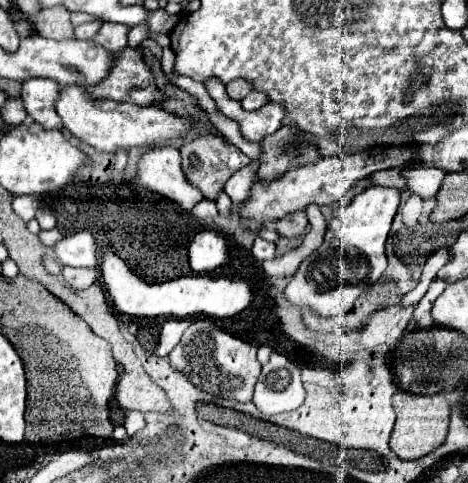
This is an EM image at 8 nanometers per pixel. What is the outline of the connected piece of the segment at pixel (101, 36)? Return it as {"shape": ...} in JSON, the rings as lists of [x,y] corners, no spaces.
{"shape":[[[104,22],[90,42],[102,44],[110,52],[118,52],[118,50],[128,46],[128,32],[130,32],[130,28],[126,24]]]}

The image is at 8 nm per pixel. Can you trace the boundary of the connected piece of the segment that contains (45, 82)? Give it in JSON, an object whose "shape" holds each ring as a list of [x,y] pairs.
{"shape":[[[32,78],[22,86],[22,100],[32,120],[42,124],[44,128],[58,128],[60,132],[68,134],[58,120],[58,112],[54,112],[54,100],[58,100],[58,92],[58,82],[48,78]]]}

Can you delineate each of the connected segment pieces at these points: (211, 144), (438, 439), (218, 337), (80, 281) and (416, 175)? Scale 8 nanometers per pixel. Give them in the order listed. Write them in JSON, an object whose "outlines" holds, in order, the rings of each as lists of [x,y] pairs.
{"outlines":[[[[216,134],[198,136],[192,142],[182,144],[180,154],[182,154],[182,170],[186,180],[194,184],[208,200],[216,200],[218,194],[224,190],[226,180],[250,162],[250,158],[238,150],[234,144],[230,144],[226,138]]],[[[396,392],[392,396],[392,404],[396,410],[396,424],[390,434],[390,450],[400,458],[400,460],[416,460],[432,450],[436,450],[448,432],[448,416],[450,416],[450,406],[444,396],[414,396],[406,392]]],[[[208,320],[192,322],[168,358],[170,358],[170,366],[182,372],[196,388],[218,398],[252,402],[254,384],[260,376],[260,364],[256,360],[256,346],[226,334],[216,324],[210,328]]],[[[70,266],[64,268],[66,282],[76,290],[86,290],[88,286],[92,286],[96,276],[98,272],[94,268],[70,268]]],[[[412,166],[400,172],[406,184],[406,190],[412,194],[418,194],[420,198],[434,198],[440,190],[440,182],[446,172],[436,166]]]]}

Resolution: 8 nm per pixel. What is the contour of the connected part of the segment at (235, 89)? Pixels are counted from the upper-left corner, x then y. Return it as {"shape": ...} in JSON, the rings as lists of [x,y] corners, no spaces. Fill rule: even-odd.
{"shape":[[[234,80],[226,86],[226,92],[230,98],[234,100],[242,100],[248,92],[252,92],[252,86],[248,84],[248,80]]]}

